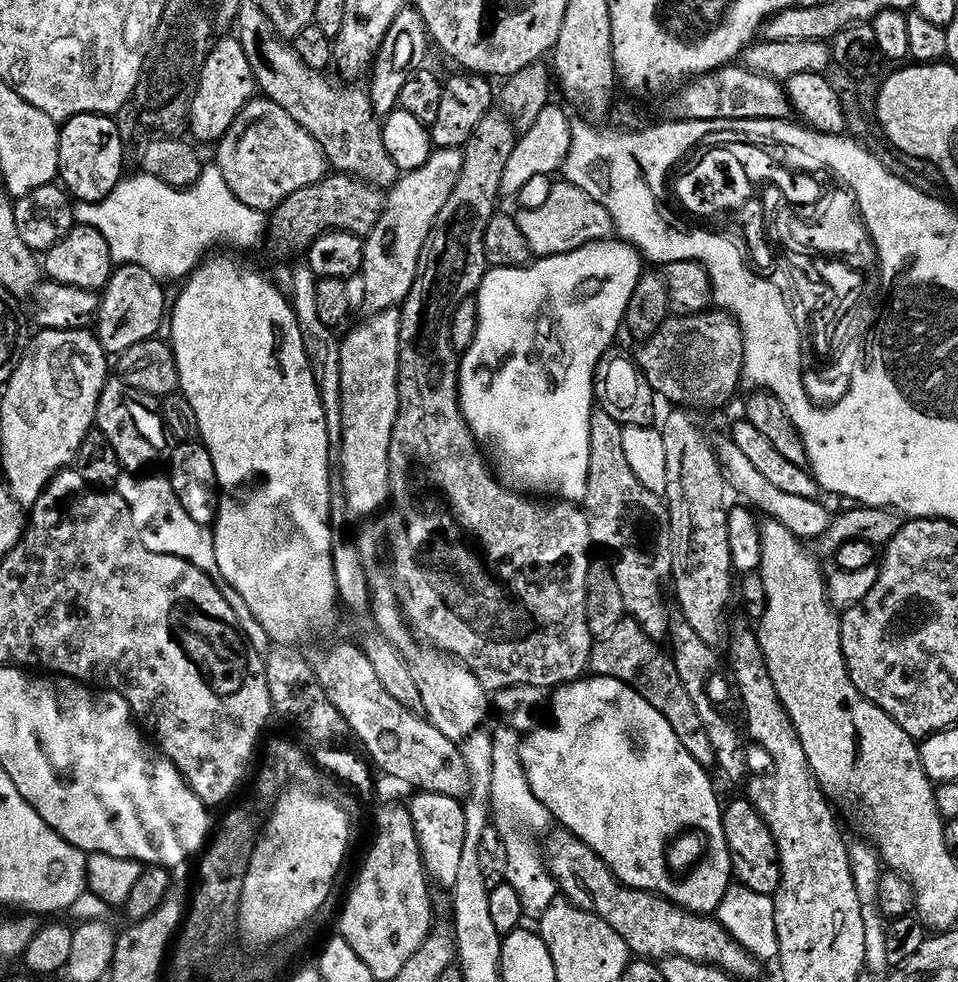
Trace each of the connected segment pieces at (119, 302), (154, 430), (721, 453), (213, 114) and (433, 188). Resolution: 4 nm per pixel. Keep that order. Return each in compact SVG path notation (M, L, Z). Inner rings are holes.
M126 264L113 271L111 282L103 289L98 319L94 324L94 331L105 352L123 354L161 335L160 327L163 324L165 327L166 313L170 308L170 300L164 297L164 288L165 285L156 280L150 270L142 270L142 266Z
M109 379L100 399L99 417L108 416L106 435L112 448L118 454L121 465L133 473L156 470L159 464L167 465L173 451L173 441L168 441L168 428L159 416L161 401L155 396L147 396L134 390L123 379Z
M724 438L721 444L715 445L717 456L720 457L720 466L724 469L724 481L728 483L729 489L733 493L736 492L749 505L757 504L765 513L765 517L782 522L782 526L786 526L786 530L790 530L801 542L819 541L824 536L829 527L831 527L834 516L828 513L828 508L824 504L820 504L819 499L810 500L808 498L798 498L794 494L786 494L782 490L778 490L778 486L770 486L770 482L766 482L766 478L762 478L762 474L758 471L758 466L754 466L754 462L750 462L750 458L746 458L746 454L742 454L742 450L738 450L738 446L730 438Z
M239 39L224 40L215 45L204 72L201 74L201 84L196 103L192 107L191 127L196 128L220 128L221 133L230 130L242 114L242 110L257 95L258 81L253 57L249 49L245 48Z
M442 148L433 151L432 157L422 166L413 172L405 172L400 179L396 181L394 187L387 193L384 216L378 222L376 229L372 231L371 236L367 237L364 248L364 285L368 300L380 300L381 309L396 308L403 305L412 292L412 287L417 276L420 275L422 261L426 256L426 249L434 235L434 229L442 214L442 206L450 202L458 182L462 178L465 153L460 148Z

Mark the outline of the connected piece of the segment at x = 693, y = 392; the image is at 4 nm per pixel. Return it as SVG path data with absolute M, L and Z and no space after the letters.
M707 310L694 316L670 318L641 344L639 371L655 395L673 400L673 405L724 408L735 398L740 380L742 384L745 379L744 335L729 312Z

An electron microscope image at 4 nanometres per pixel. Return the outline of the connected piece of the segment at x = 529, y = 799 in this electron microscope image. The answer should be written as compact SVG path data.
M511 726L495 729L493 744L493 788L491 798L491 811L494 813L494 826L502 834L506 842L506 870L508 871L507 883L518 890L518 898L522 900L522 910L525 917L532 922L539 921L541 916L550 910L550 906L557 903L558 889L556 880L552 876L552 871L548 869L548 862L545 853L540 853L539 840L543 838L544 831L548 827L553 827L554 821L552 813L548 811L548 806L536 797L534 790L528 781L526 770L520 761L518 751L518 733Z

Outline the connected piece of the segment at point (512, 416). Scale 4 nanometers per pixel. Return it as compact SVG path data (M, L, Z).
M616 240L591 244L566 254L546 256L525 268L489 267L484 281L480 283L480 291L474 297L478 306L478 334L460 361L460 408L476 441L486 453L496 479L505 488L525 498L555 498L575 505L586 498L586 482L590 474L590 422L594 411L592 395L595 397L598 392L597 368L603 355L617 343L616 335L620 328L622 332L625 327L630 298L634 298L634 290L645 271L646 264L640 253L631 244Z

